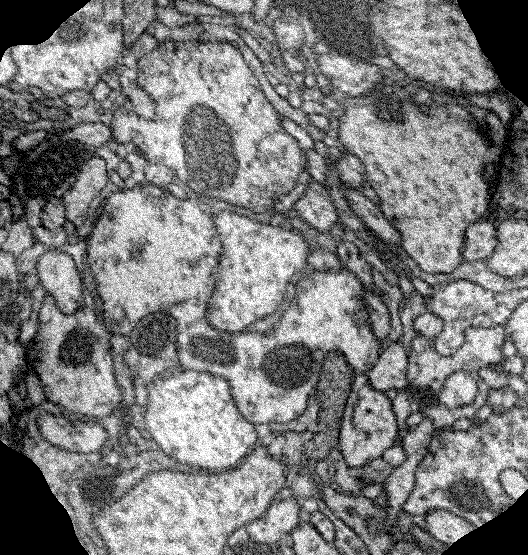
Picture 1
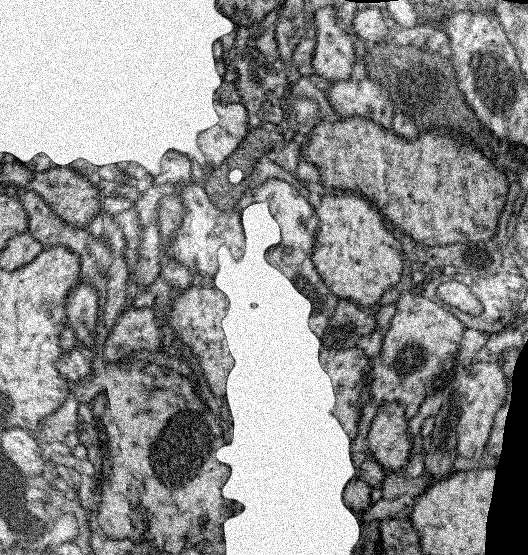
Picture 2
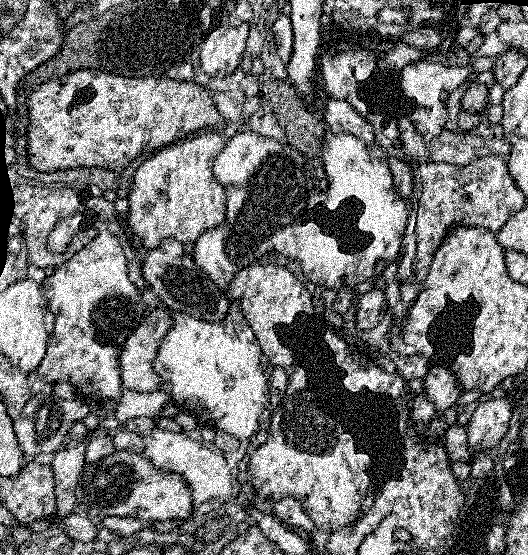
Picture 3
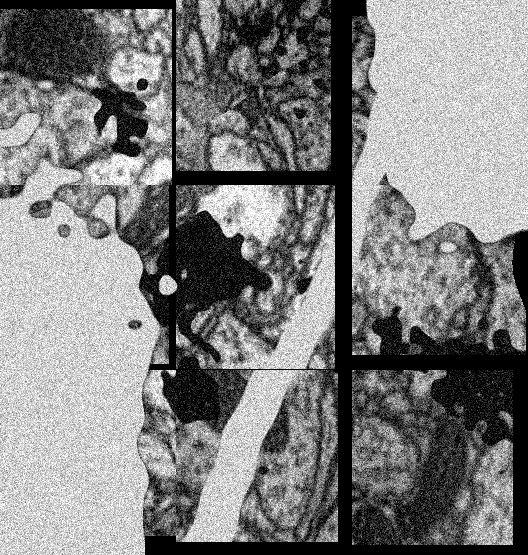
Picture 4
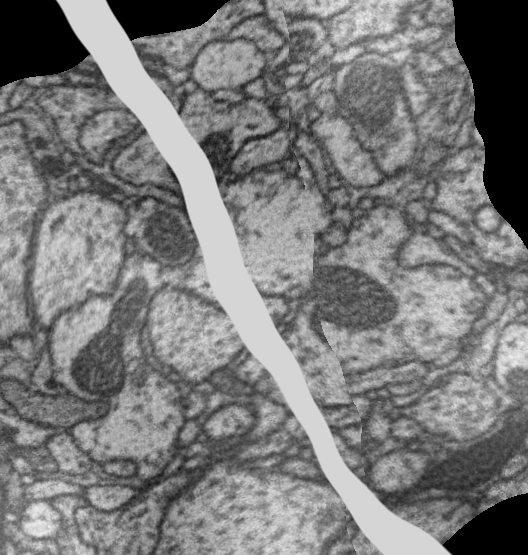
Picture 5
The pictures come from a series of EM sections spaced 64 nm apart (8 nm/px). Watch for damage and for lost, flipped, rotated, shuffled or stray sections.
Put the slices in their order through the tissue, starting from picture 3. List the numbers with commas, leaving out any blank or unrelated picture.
3, 4, 5, 1, 2

